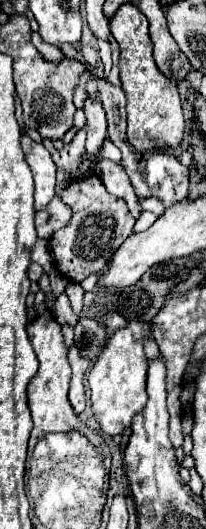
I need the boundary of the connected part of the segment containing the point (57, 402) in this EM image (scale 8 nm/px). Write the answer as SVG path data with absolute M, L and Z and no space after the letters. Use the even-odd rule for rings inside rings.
M50 311L40 313L34 321L28 323L26 327L28 337L32 341L32 347L36 351L36 357L40 361L38 373L30 379L26 395L28 395L28 407L32 413L32 421L34 421L34 431L30 435L30 447L28 451L34 447L34 443L38 439L42 439L48 433L58 433L58 431L82 431L90 443L94 443L94 447L98 447L98 451L102 451L104 463L106 467L110 467L110 449L106 445L106 441L102 439L100 433L88 429L78 415L74 413L70 401L68 401L68 381L70 381L70 363L68 363L68 347L64 345L64 337L62 337L62 329L60 325L54 321Z

